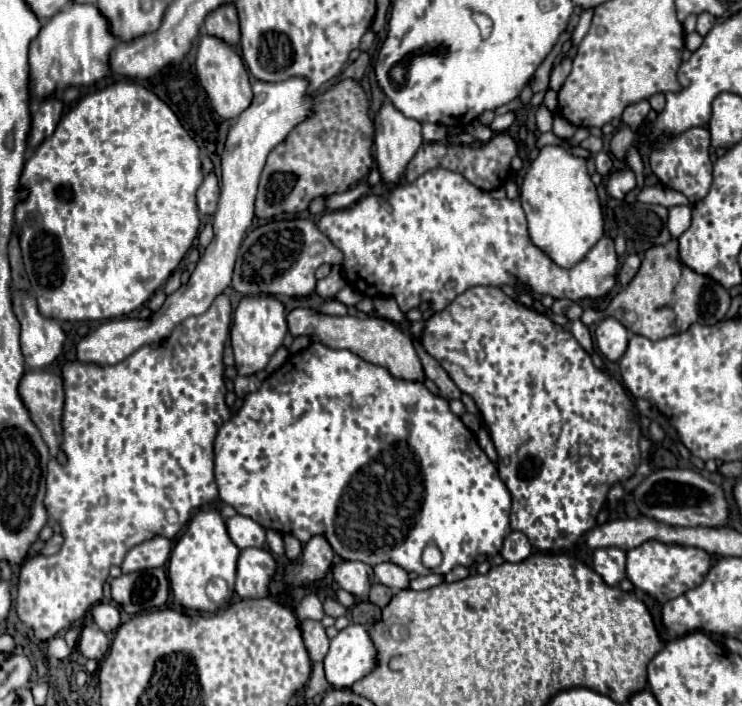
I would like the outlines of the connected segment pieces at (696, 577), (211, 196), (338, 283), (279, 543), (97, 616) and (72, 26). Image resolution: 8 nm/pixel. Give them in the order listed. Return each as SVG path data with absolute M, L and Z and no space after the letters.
M647 541L627 551L627 579L637 589L651 595L657 603L667 603L675 599L675 595L681 595L683 591L697 587L699 583L703 583L709 569L711 569L711 555L699 547Z
M207 173L199 191L197 191L197 207L205 215L213 215L219 201L219 181L215 173Z
M333 265L330 274L317 281L315 292L326 300L334 297L345 285L347 285L347 281L343 276L341 266Z
M274 530L266 531L266 544L275 555L281 556L285 551L282 535Z
M97 603L97 605L91 609L91 615L93 615L95 625L97 625L103 633L107 633L107 635L111 635L111 633L121 625L121 621L119 621L119 609L117 609L115 605Z
M71 3L67 11L59 11L55 19L43 23L39 35L29 47L29 97L47 99L53 93L67 87L93 85L109 75L109 53L117 39L109 31L107 19L97 11L95 5Z

